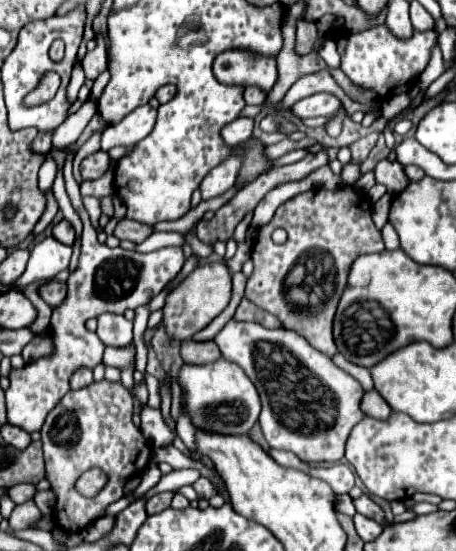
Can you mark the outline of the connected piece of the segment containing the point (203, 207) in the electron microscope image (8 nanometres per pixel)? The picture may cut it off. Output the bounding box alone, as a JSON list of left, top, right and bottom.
[153,188,237,233]

